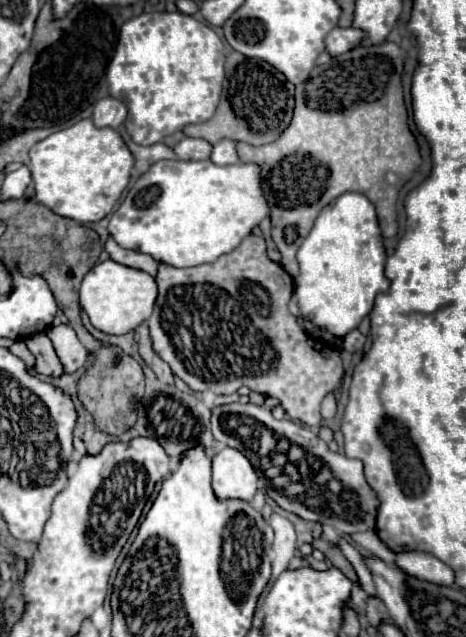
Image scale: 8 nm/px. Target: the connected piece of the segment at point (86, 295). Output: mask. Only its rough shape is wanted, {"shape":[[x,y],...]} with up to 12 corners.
{"shape":[[93,266],[79,300],[91,324],[121,336],[151,316],[151,274]]}

